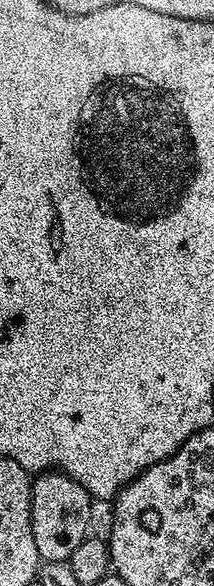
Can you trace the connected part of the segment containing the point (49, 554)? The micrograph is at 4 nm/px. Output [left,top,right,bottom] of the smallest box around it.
[30,471,94,562]

